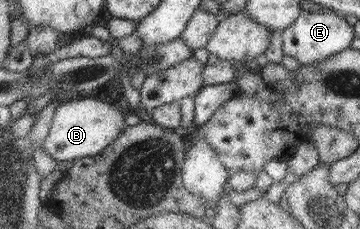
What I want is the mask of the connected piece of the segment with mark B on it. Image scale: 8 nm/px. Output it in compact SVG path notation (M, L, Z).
M98 97L72 98L56 109L43 148L57 162L96 156L120 137L126 128L124 118L126 118L127 113L131 112L133 112L131 109L125 110L120 107L119 103L104 102Z

